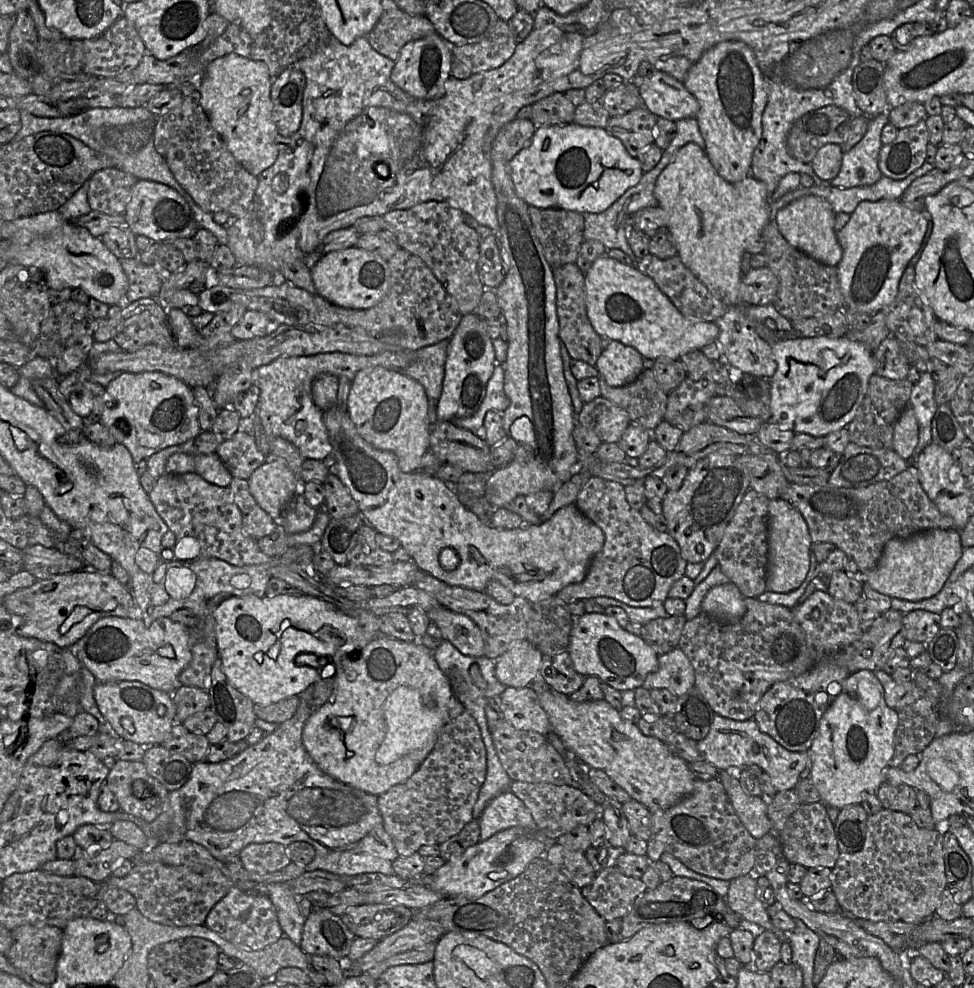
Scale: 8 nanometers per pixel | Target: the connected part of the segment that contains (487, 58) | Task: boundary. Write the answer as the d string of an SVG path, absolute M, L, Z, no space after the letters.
M499 18L492 32L482 41L451 46L451 52L455 60L476 74L502 66L514 54L517 44L509 23Z

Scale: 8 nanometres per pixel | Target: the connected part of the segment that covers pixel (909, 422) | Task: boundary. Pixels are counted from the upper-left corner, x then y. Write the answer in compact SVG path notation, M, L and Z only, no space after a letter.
M907 405L901 412L893 430L893 449L903 459L912 458L918 442L918 423L913 409Z

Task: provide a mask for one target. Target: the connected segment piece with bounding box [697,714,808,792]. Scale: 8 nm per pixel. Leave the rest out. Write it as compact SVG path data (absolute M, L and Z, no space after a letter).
M715 714L712 720L711 728L707 736L697 742L697 747L703 759L718 770L741 770L744 766L751 764L758 765L766 772L772 781L772 784L778 792L793 789L800 780L800 773L806 768L808 761L808 751L790 751L777 743L769 735L760 731L754 718L738 721Z

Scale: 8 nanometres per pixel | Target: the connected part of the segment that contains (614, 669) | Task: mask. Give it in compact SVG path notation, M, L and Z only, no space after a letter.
M584 613L575 617L568 653L579 674L595 676L620 692L643 687L646 676L659 667L659 656L642 637L626 631L615 618L605 613Z

